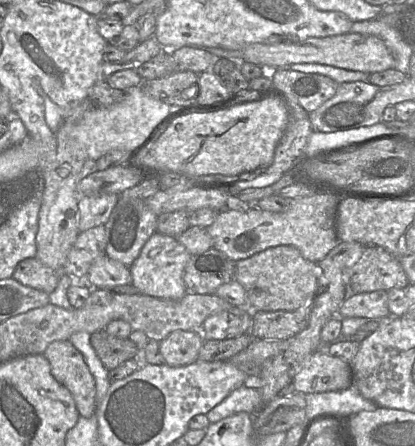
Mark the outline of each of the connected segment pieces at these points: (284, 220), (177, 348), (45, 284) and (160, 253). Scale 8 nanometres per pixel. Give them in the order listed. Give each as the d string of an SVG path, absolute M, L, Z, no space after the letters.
M313 193L312 196L292 199L290 208L285 212L265 211L257 206L247 211L220 211L206 229L213 240L213 247L235 262L270 247L290 245L296 247L307 260L318 263L339 242L336 234L339 202L333 195Z
M175 330L159 341L159 349L165 364L182 367L198 360L204 341L201 331Z
M28 258L16 266L11 277L25 286L51 294L59 283L59 274L41 263L38 259Z
M155 232L145 243L139 256L129 267L132 285L140 294L161 299L179 300L187 293L183 280L185 266L190 253L177 238Z

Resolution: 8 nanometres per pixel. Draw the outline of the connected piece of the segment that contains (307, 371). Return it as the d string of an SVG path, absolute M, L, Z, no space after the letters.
M319 349L311 354L292 381L292 389L297 393L320 393L339 391L353 384L351 363L334 357L327 349Z

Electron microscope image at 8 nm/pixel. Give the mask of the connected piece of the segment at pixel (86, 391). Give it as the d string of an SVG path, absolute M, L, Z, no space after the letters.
M69 340L54 341L43 355L49 361L53 377L72 394L80 416L89 418L94 412L96 384L82 353Z

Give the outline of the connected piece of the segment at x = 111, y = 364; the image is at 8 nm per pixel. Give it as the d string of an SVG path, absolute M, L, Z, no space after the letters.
M100 330L90 335L90 342L103 366L113 370L129 359L139 359L141 351L129 338L121 339Z

